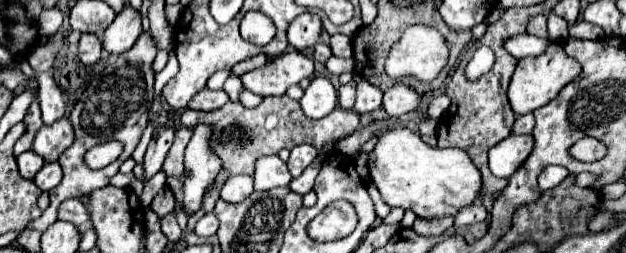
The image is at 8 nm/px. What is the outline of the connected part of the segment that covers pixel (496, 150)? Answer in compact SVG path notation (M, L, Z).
M510 135L498 145L494 145L488 153L490 157L490 171L496 177L510 177L522 163L524 159L532 153L534 139L532 135Z

